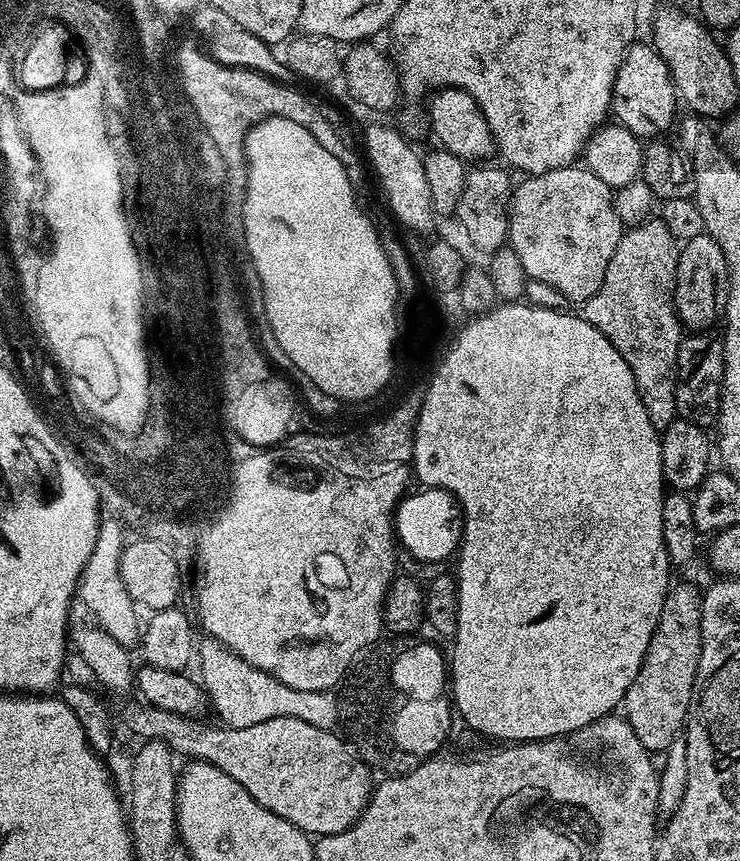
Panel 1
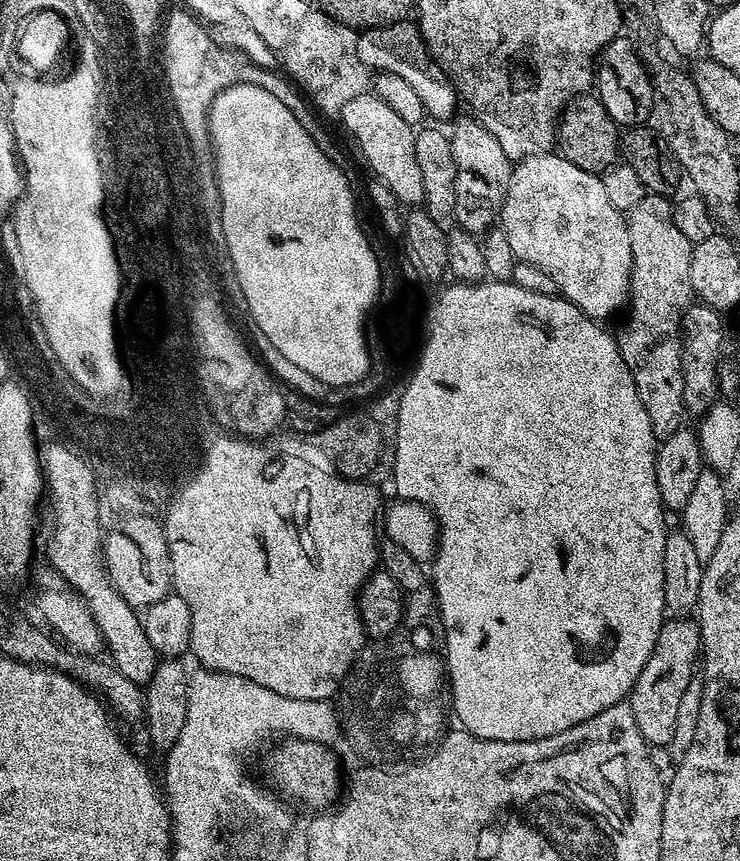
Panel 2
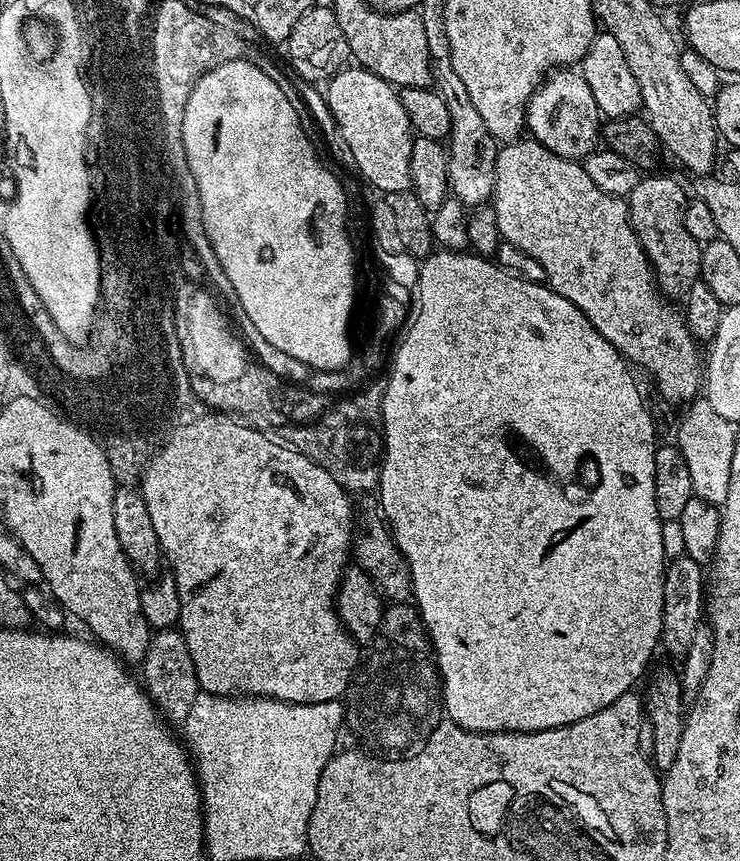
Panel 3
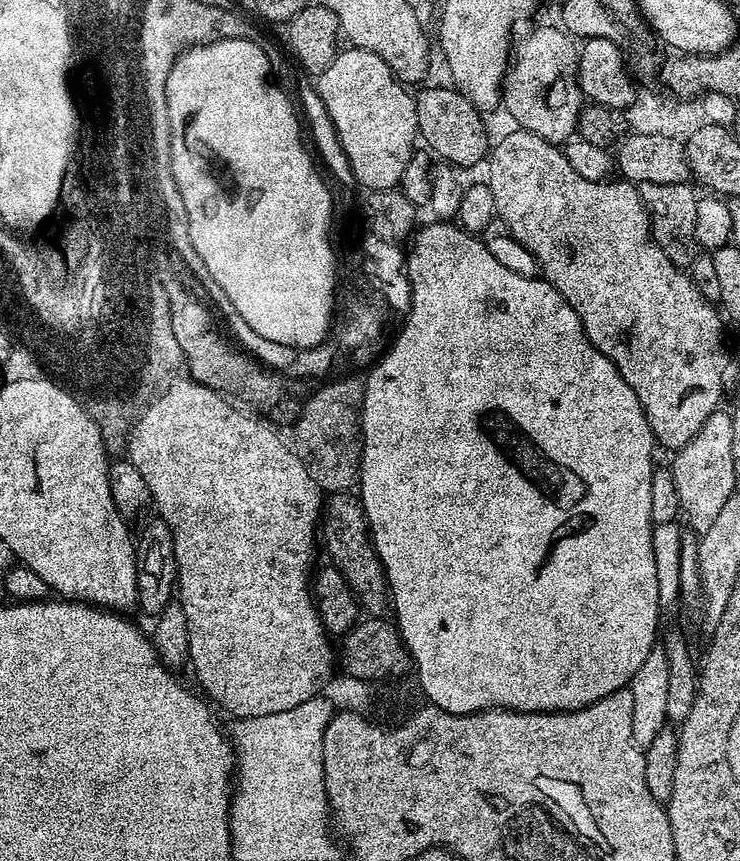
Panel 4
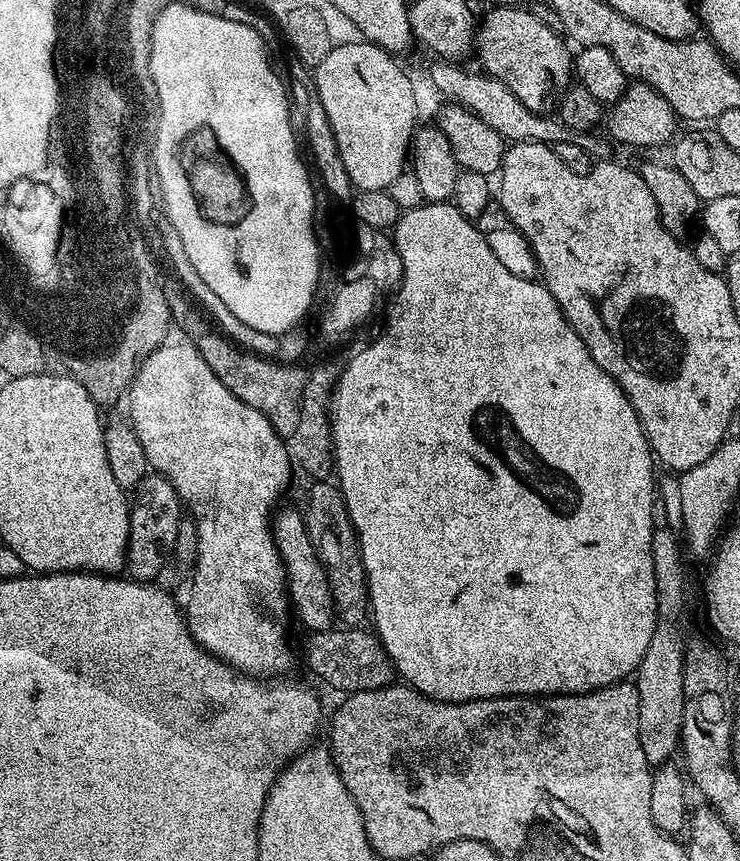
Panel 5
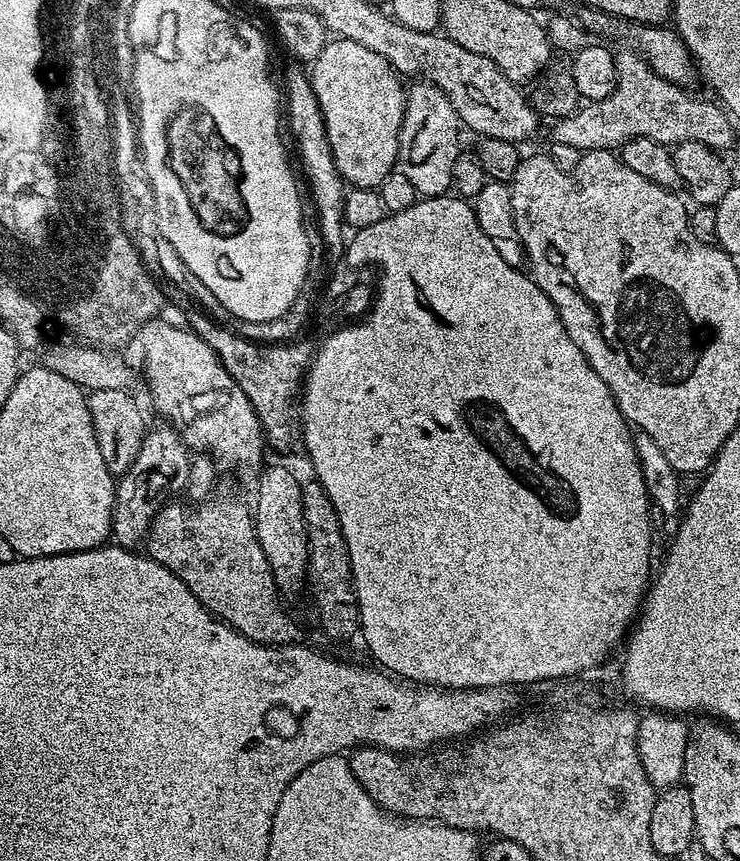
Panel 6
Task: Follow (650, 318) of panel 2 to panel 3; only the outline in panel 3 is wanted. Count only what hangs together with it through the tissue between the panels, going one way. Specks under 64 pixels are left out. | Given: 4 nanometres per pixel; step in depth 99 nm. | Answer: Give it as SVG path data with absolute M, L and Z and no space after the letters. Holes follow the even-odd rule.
M656 174L641 175L634 190L630 190L630 194L626 197L628 217L638 242L642 242L642 250L648 255L648 261L652 263L652 275L659 291L668 298L683 298L690 290L690 286L694 286L694 282L700 279L700 249L702 245L694 238L690 238L690 234L686 230L686 206L690 202L690 196L688 192L684 193L684 188L678 181L671 180L668 176L652 175Z

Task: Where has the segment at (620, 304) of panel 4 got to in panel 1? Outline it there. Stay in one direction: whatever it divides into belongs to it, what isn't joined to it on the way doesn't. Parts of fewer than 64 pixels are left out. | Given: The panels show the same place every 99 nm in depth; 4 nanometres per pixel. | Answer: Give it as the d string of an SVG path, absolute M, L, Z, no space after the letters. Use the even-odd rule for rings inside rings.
M569 166L550 170L541 176L528 176L515 185L508 213L507 243L522 261L529 280L554 286L569 302L583 302L591 298L606 278L606 266L614 258L614 250L622 235L622 225L616 213L613 189L583 166Z

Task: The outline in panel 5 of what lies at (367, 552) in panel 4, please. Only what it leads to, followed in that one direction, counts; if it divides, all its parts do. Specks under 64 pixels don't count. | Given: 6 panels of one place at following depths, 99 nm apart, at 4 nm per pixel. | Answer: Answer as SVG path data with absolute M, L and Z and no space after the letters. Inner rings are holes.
M316 482L308 492L308 501L302 507L304 524L308 528L308 538L316 550L326 574L332 578L336 601L343 615L339 618L341 625L360 628L364 620L364 597L368 591L363 589L365 578L364 563L360 553L360 543L352 525L350 514L346 510L344 495L332 482Z

